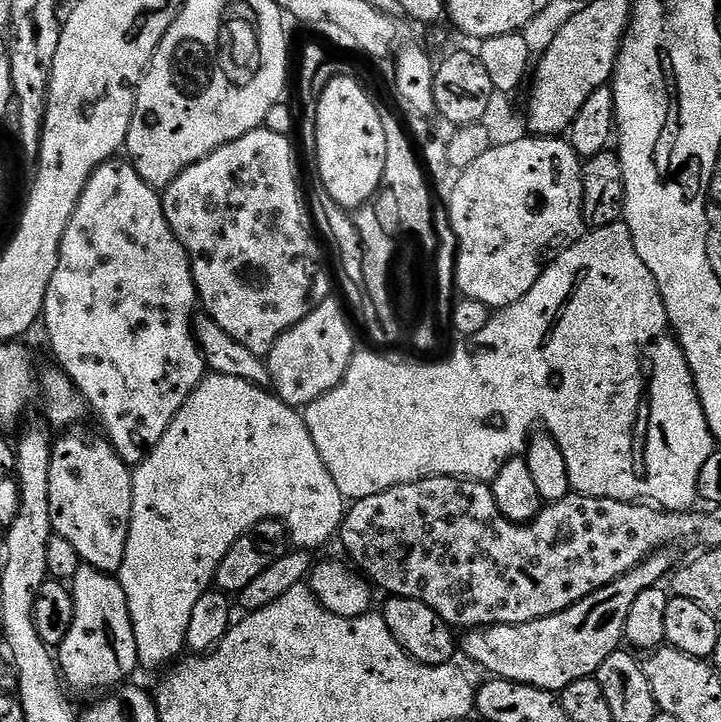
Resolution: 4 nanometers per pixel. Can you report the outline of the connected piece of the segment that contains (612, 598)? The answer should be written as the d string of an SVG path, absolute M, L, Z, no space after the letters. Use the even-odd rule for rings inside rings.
M672 550L653 552L614 582L594 590L594 594L558 614L525 624L492 624L488 628L465 631L462 652L478 667L485 668L489 677L559 694L566 686L570 686L570 682L595 677L602 662L606 662L606 658L610 658L610 654L621 647L626 614L630 614L634 598L638 598L642 590L657 587L663 581L660 579L664 575L667 577L677 564Z

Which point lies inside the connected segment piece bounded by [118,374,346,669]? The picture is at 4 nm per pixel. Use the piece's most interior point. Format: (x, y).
(235, 455)

